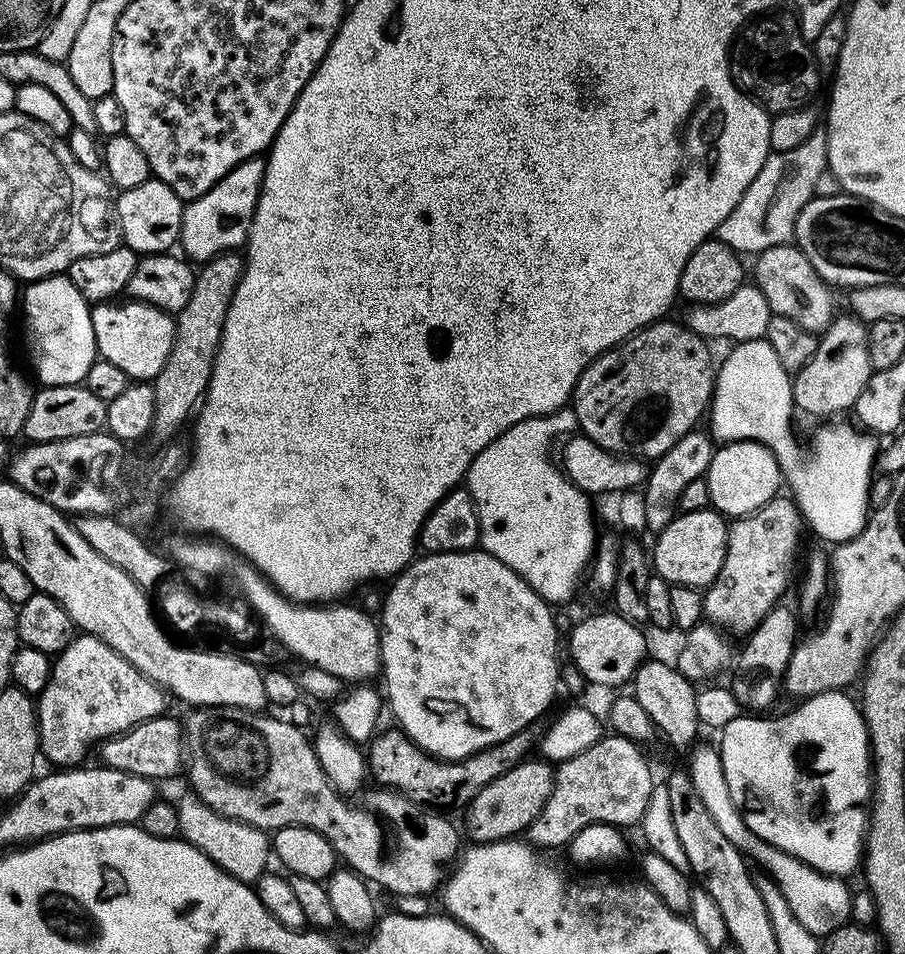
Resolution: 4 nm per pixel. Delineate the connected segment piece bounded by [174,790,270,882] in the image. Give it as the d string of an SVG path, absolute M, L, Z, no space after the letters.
M188 790L174 807L178 818L178 832L189 844L206 853L219 868L226 870L234 878L245 882L255 882L265 875L270 860L270 836L263 828L243 824L241 820L231 820L218 814L206 802L202 802L195 792Z

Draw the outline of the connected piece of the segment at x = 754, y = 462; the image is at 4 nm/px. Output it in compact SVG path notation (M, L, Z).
M733 440L721 443L719 447L713 451L706 477L712 499L711 507L715 511L728 518L749 516L781 491L780 467L765 444L753 440Z

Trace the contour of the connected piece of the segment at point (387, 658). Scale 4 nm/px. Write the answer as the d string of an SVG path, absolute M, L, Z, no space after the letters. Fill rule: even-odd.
M483 550L433 552L413 559L391 584L392 589L384 600L384 613L378 616L382 681L384 680L385 688L383 691L386 693L387 707L389 704L396 715L395 723L417 747L424 749L437 760L464 761L468 756L485 751L488 747L537 723L535 720L551 706L552 699L556 696L556 684L558 688L562 680L562 663L560 664L560 648L556 645L556 620L551 612L553 609L517 572L510 570L510 566L506 566L501 560Z

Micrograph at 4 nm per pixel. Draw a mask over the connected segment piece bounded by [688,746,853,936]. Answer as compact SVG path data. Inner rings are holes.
M702 746L693 749L693 756L688 764L688 771L696 792L719 830L734 844L742 854L751 856L764 868L774 880L783 899L788 902L791 912L798 918L800 924L817 936L825 936L838 929L851 919L852 892L841 877L828 876L824 872L812 868L793 855L786 854L780 847L767 843L758 838L745 824L737 810L736 804L730 797L730 790L726 783L725 770L722 769L722 760L715 747Z

